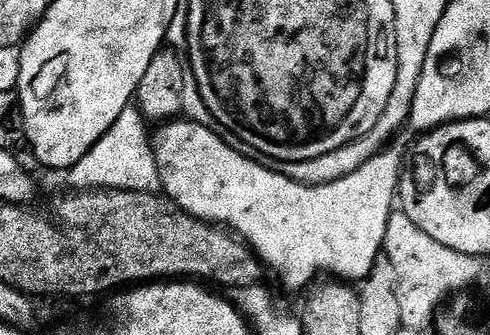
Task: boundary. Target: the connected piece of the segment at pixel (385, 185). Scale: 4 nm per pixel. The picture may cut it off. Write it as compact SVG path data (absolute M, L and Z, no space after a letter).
M171 121L166 125L160 126L158 129L159 136L156 134L153 139L155 149L155 160L159 166L159 177L164 187L167 198L178 205L181 209L185 209L195 219L206 219L207 222L216 225L222 225L230 229L234 234L238 235L268 268L271 267L279 274L279 279L291 291L302 292L304 289L310 288L313 283L320 277L334 277L340 281L362 281L371 274L376 263L381 258L383 251L383 242L387 236L387 226L393 214L393 208L396 206L397 196L401 186L401 174L399 175L399 155L395 151L387 151L384 155L375 155L371 160L360 162L353 174L341 177L332 183L322 183L321 185L305 184L293 181L289 177L285 177L281 173L277 173L273 169L269 169L266 162L260 161L258 158L252 157L250 154L244 154L236 149L232 144L226 143L228 140L224 138L218 130L210 131L207 127L202 127L199 123L179 123L181 121Z

